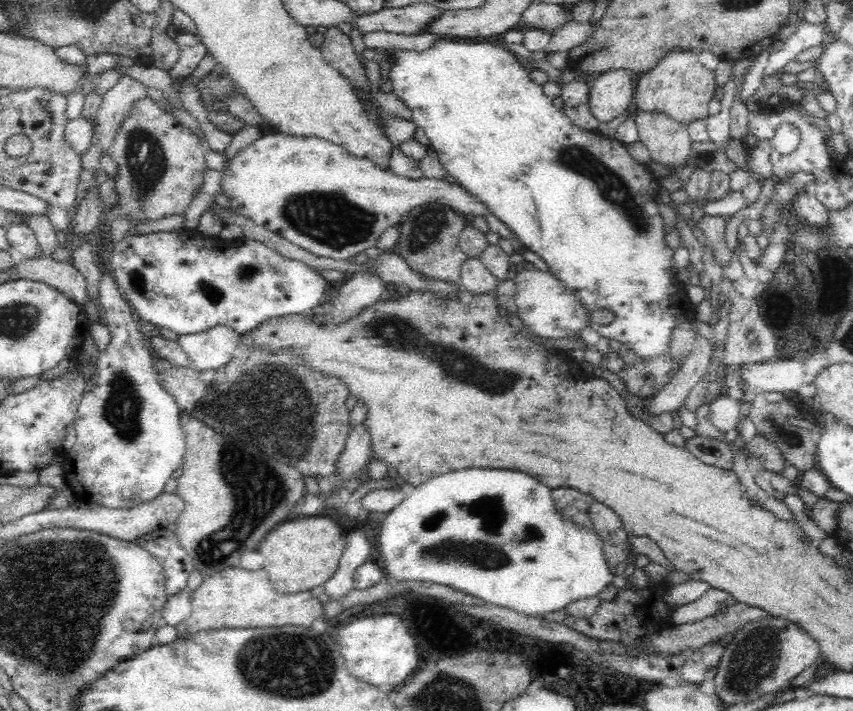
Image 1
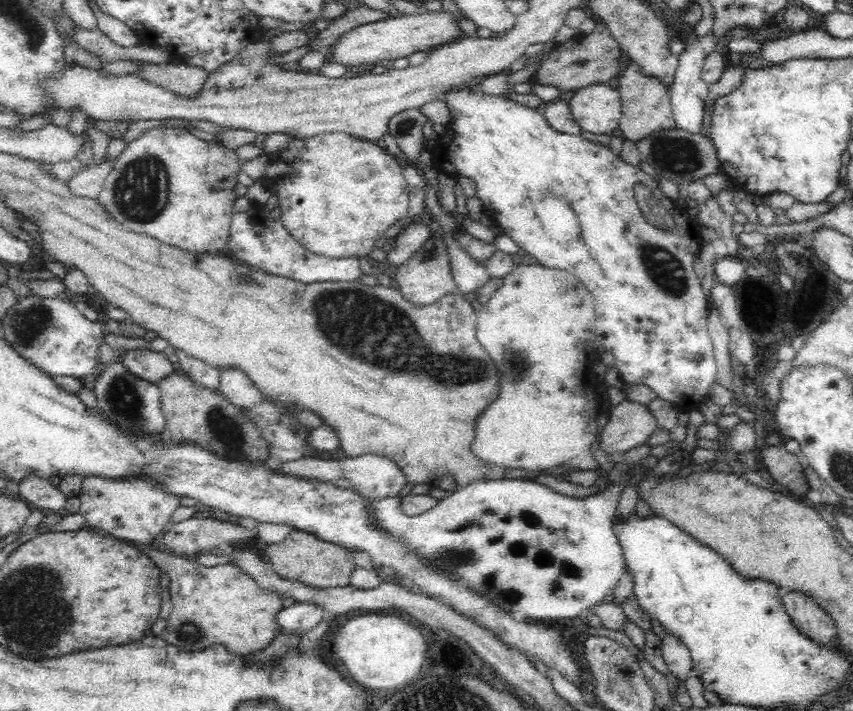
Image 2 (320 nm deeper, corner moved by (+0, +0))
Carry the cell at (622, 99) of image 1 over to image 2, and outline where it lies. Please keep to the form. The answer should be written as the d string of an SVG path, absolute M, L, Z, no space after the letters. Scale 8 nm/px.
M612 83L579 88L567 103L580 130L592 134L617 133L622 105Z

